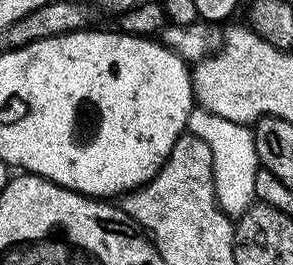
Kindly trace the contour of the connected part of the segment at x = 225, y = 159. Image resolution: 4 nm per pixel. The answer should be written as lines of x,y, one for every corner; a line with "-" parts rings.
200,106
194,107
193,113
189,115
188,131
192,135
203,138
203,142
207,142
207,146
211,146
213,181
215,182
215,194
217,195
219,206
230,218
240,218
255,200
255,174
259,165
257,163
257,155
255,154
255,142
253,141
252,131
246,125
236,124
227,118
219,118
219,114
206,112

